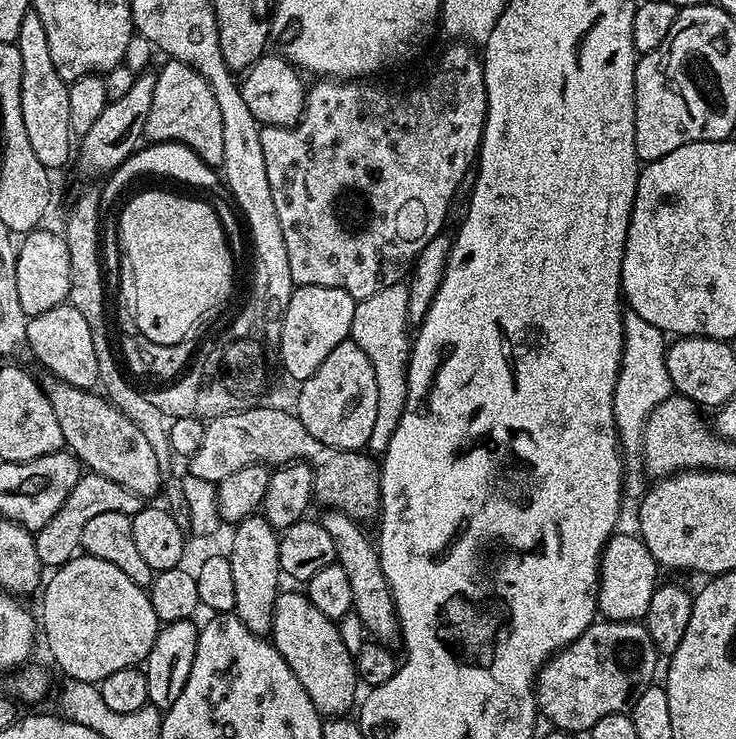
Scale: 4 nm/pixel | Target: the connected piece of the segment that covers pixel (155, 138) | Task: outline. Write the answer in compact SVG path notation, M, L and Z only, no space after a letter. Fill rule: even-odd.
M168 58L158 68L154 82L154 102L146 118L144 135L151 143L182 143L194 150L202 162L220 170L223 166L222 117L214 90L190 66Z

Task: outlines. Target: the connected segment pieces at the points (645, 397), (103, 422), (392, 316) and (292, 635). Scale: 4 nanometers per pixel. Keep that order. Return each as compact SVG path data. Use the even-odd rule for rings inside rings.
M630 307L621 309L623 314L623 354L618 380L614 388L614 420L619 438L621 455L624 457L624 496L638 500L646 490L646 473L643 462L643 438L648 416L662 401L673 395L669 370L666 369L668 340L656 326L639 317Z
M44 374L39 377L39 381L50 406L54 406L54 415L58 417L58 427L62 430L67 451L87 471L102 474L102 478L110 478L110 482L126 486L126 490L141 498L152 498L160 492L162 473L154 451L138 426L122 410L103 395L86 388L70 386L57 376Z
M401 282L370 294L370 298L359 301L354 310L354 322L350 339L370 358L374 366L374 378L378 382L378 418L374 418L374 430L368 439L367 451L382 454L398 430L402 410L408 393L408 358L410 355L410 328L408 332L408 285Z
M281 591L274 602L272 617L271 643L286 658L286 666L294 670L294 678L302 682L306 694L310 694L310 702L314 702L321 717L335 718L351 713L357 703L356 662L354 653L342 646L339 627L308 600L303 591Z

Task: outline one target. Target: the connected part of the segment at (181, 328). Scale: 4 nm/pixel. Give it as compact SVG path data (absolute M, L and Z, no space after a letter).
M140 192L120 212L120 237L118 243L122 249L126 268L132 271L132 292L136 295L136 328L135 331L152 342L160 344L182 343L185 338L193 335L192 327L203 318L207 312L212 312L232 292L232 256L233 249L228 247L228 240L216 217L216 209L204 200L191 200L188 196L175 196L172 192Z

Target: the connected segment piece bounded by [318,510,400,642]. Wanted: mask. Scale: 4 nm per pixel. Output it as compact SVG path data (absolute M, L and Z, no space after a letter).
M331 510L321 511L318 523L330 538L334 538L334 550L336 551L336 563L346 570L350 581L350 590L354 593L352 611L362 618L364 631L373 640L392 642L396 640L400 631L400 619L396 617L396 607L392 598L392 591L386 582L386 574L382 574L382 562L377 545L368 541L368 536L363 532L361 525L352 520L346 514Z

